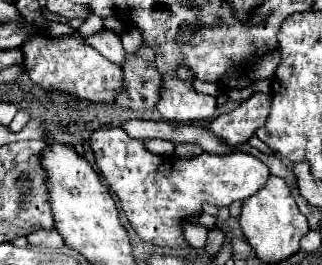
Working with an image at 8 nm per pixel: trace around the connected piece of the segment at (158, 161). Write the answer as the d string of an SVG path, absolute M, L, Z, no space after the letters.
M101 127L91 135L91 149L95 153L95 163L105 177L109 189L119 197L121 207L127 215L133 231L153 245L161 247L185 247L187 241L183 237L183 223L191 217L201 215L203 203L211 203L215 207L227 207L233 201L243 201L255 195L261 187L265 187L269 179L269 169L263 161L253 155L237 153L237 155L209 155L201 153L191 159L181 159L177 155L155 155L145 149L145 141L129 137L121 127Z

